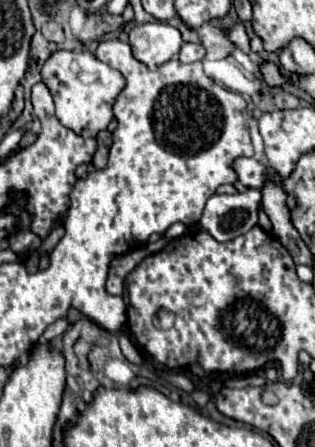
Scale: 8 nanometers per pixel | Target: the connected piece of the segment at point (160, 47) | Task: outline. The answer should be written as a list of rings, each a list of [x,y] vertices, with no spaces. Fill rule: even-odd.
[[[153,21],[153,23],[135,25],[129,31],[129,43],[133,55],[147,67],[155,69],[179,55],[181,33],[169,23]]]

